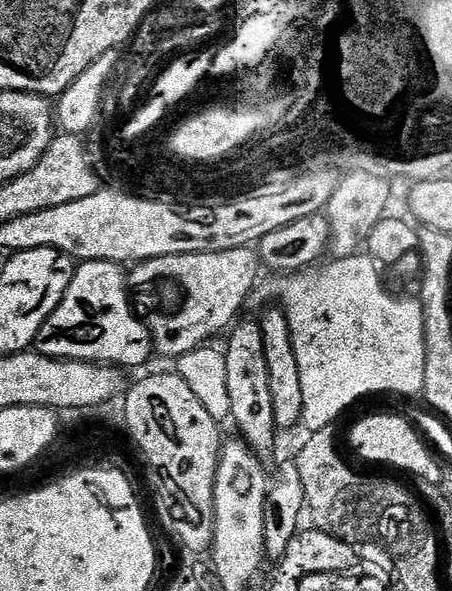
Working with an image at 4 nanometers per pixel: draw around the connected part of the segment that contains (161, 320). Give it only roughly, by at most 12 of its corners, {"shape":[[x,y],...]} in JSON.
{"shape":[[251,246],[151,258],[129,290],[176,360],[240,317]]}

